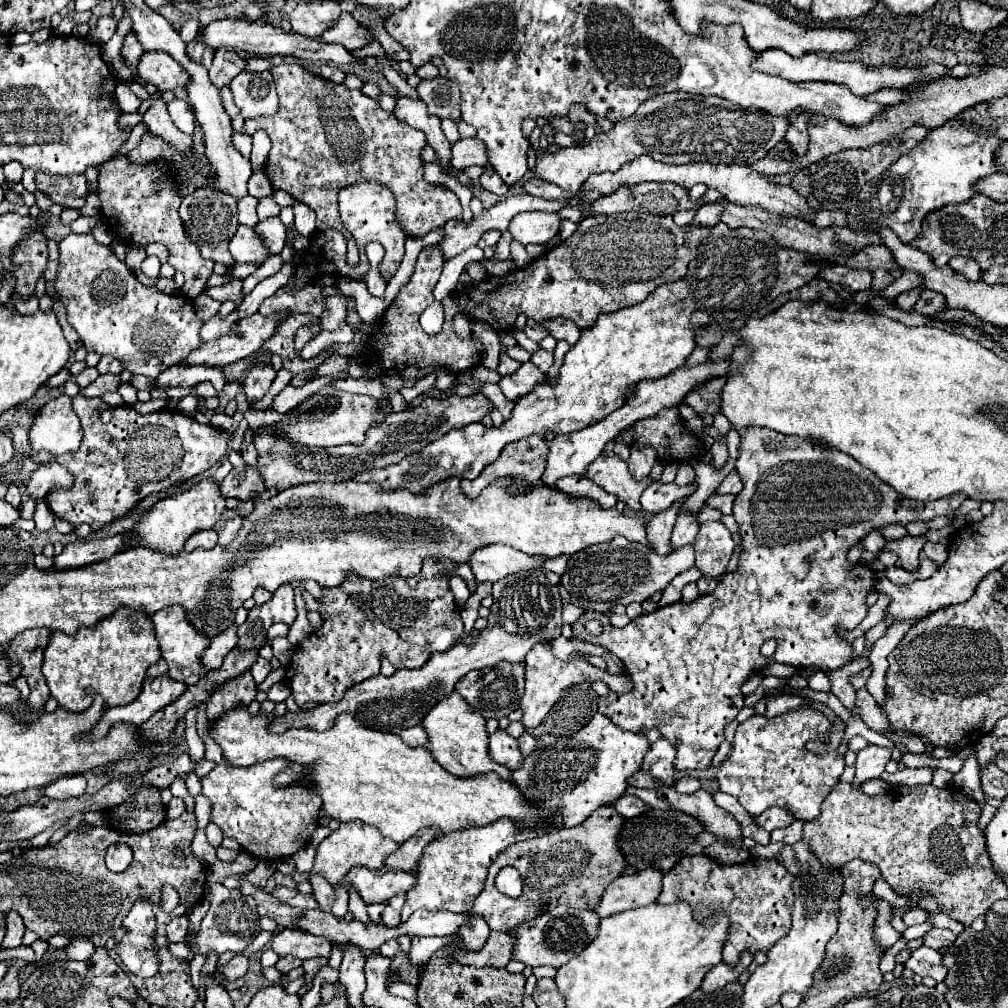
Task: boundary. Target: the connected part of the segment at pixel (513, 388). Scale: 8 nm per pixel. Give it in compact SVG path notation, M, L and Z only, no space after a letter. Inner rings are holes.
M525 362L511 376L509 374L503 376L499 382L499 388L505 394L505 398L513 402L515 398L519 398L519 394L527 394L527 390L531 390L531 386L535 386L535 382L539 382L539 378L545 378L545 374L541 370L537 370L535 364Z

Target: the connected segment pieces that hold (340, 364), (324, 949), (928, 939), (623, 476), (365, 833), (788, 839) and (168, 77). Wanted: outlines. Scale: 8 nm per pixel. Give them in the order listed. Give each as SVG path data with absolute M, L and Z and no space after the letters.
M331 354L321 366L319 366L319 376L327 376L327 374L335 374L339 370L347 370L347 362L349 358L345 356L337 356L337 354Z
M283 928L279 932L273 934L271 940L271 948L279 954L279 956L295 956L301 960L313 958L315 954L319 956L329 956L331 952L331 942L327 938L321 936L313 936L309 932L303 932L299 928Z
M932 928L923 936L925 945L938 950L941 947L947 947L955 942L957 937L952 931L948 929Z
M613 454L607 458L599 456L587 468L587 478L591 478L595 484L599 484L605 492L615 494L635 514L643 514L643 508L639 504L639 496L653 482L651 476L647 476L643 480L635 480L629 474L627 464L619 456Z
M359 820L355 822L345 822L341 824L335 832L331 832L317 848L315 852L315 864L311 872L299 874L297 880L309 880L315 874L321 874L329 884L337 884L339 878L343 878L343 874L347 874L347 870L355 868L355 866L367 866L369 870L379 870L383 868L383 858L387 854L391 854L397 848L397 844L391 838L381 836L381 832L375 826L363 824Z
M795 820L787 828L777 828L771 832L771 842L785 842L785 844L795 844L803 836L803 820Z
M145 52L139 62L139 78L157 86L159 92L187 88L191 76L187 70L175 62L169 54L163 52Z

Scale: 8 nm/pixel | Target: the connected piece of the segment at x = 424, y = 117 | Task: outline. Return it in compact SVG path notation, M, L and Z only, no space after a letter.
M397 96L397 104L395 104L395 118L403 124L409 124L411 128L417 128L421 132L425 132L427 136L427 144L437 152L439 156L439 164L445 168L447 164L447 154L451 144L447 142L445 134L441 132L441 120L433 114L429 114L427 104L423 100L417 98L409 98L409 96Z

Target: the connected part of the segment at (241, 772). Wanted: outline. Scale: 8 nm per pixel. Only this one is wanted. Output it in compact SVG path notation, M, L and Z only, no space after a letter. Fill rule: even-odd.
M287 758L265 760L247 768L231 766L223 760L201 780L203 794L213 804L211 822L221 828L223 836L235 838L249 854L269 862L303 848L317 826L317 814L321 810L321 796L311 788L307 778L285 788L273 786L275 776L287 766Z

